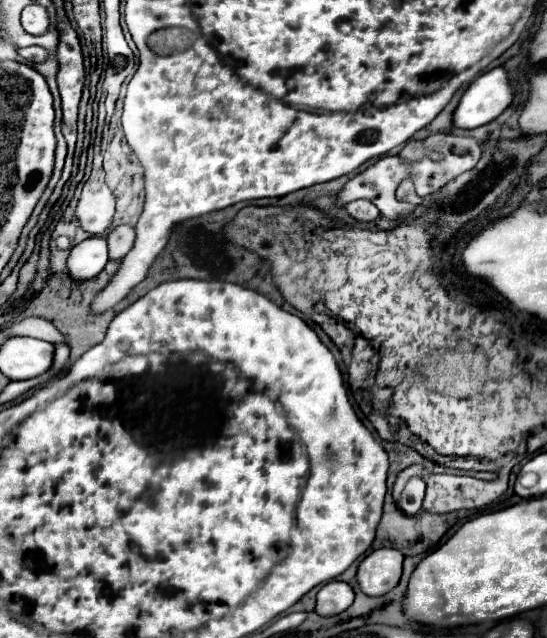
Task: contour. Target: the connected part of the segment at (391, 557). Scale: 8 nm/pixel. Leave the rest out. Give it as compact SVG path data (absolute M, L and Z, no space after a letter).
M376 549L358 567L358 583L366 595L378 597L392 591L402 575L404 555L398 549Z

